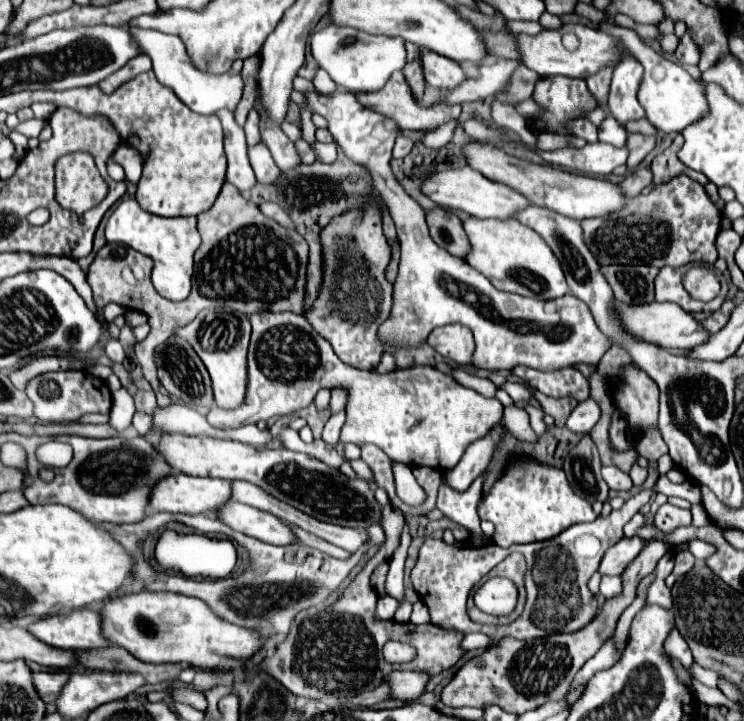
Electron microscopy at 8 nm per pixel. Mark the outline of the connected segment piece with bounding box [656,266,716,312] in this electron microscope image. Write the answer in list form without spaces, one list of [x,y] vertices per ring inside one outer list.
[[[664,266],[660,270],[660,274],[656,276],[656,300],[658,302],[674,302],[680,304],[686,312],[702,312],[706,308],[706,312],[714,312],[714,302],[710,304],[702,304],[694,298],[690,298],[690,294],[682,288],[682,276],[688,268],[680,266],[680,268],[672,268],[672,266]]]

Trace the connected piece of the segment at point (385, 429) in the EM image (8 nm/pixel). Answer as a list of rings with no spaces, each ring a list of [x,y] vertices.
[[[262,312],[250,318],[252,322],[252,340],[248,350],[248,388],[246,400],[234,408],[224,412],[210,412],[208,422],[216,428],[238,428],[244,424],[256,424],[260,420],[268,420],[272,416],[286,416],[296,412],[302,406],[312,402],[312,396],[320,388],[348,388],[348,418],[342,426],[342,442],[352,442],[356,446],[374,444],[384,450],[394,462],[402,462],[408,466],[430,466],[440,472],[454,468],[454,464],[464,456],[466,448],[484,438],[500,420],[502,406],[496,398],[486,398],[472,388],[464,388],[452,380],[450,374],[442,374],[432,366],[418,366],[410,370],[394,370],[390,374],[372,374],[366,370],[352,368],[344,364],[332,346],[312,328],[304,316],[292,312]]]

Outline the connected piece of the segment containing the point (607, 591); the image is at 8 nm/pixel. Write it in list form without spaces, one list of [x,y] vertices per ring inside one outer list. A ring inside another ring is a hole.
[[[602,576],[602,582],[600,582],[600,594],[602,594],[604,598],[612,598],[612,596],[620,594],[620,588],[622,588],[620,576]]]

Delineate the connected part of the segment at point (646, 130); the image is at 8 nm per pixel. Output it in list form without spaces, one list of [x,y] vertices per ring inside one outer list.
[[[636,120],[632,124],[626,124],[626,130],[638,132],[638,134],[644,134],[644,136],[656,136],[658,134],[658,130],[648,120]]]

